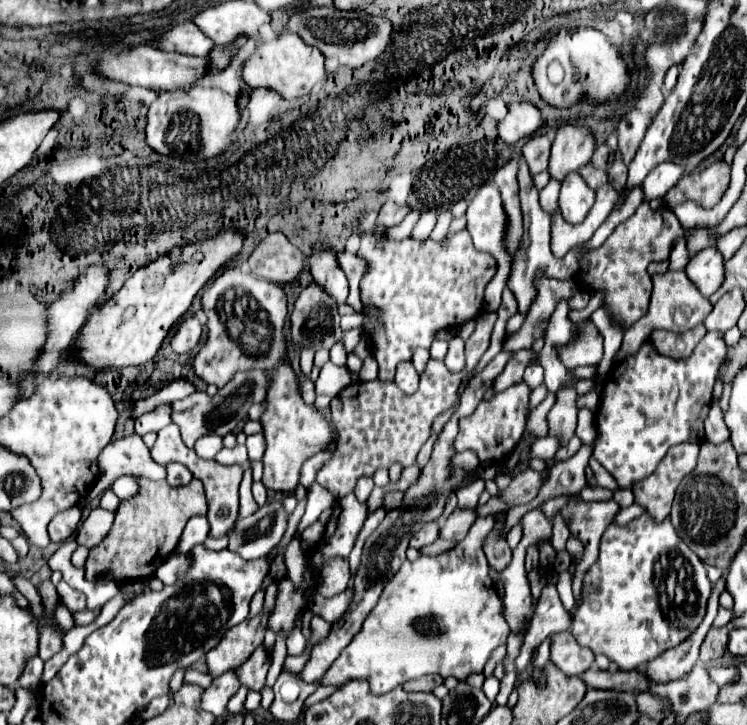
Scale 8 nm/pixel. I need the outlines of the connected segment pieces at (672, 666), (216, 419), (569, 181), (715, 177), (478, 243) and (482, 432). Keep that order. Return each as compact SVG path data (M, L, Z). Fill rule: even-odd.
M721 578L715 584L713 594L711 594L709 604L707 604L707 616L699 624L699 628L683 644L663 652L655 660L651 660L647 666L643 666L641 672L647 676L649 682L673 682L673 680L685 678L691 672L691 668L695 666L695 662L699 658L699 646L701 646L705 634L709 632L715 616L717 616L717 608L719 608L717 598L723 592L723 588L725 588L725 578Z
M253 370L253 372L243 372L237 374L225 388L221 388L221 392L217 392L217 396L209 398L201 392L195 392L183 400L177 400L171 404L171 420L179 426L181 436L185 438L185 444L189 448L195 446L195 442L205 436L205 434L219 434L225 436L229 432L233 432L233 428L245 420L247 410L261 402L265 398L265 390L267 390L267 374Z
M571 172L563 178L561 194L559 194L559 210L565 222L571 224L583 222L593 202L595 202L593 190L585 184L585 180L577 172Z
M725 160L711 164L705 170L695 170L683 174L683 178L665 194L665 202L669 206L681 202L697 202L701 208L713 208L723 198L725 190L731 182L731 166Z
M483 184L479 192L475 194L473 202L467 208L467 230L473 238L473 244L477 250L489 252L497 260L497 278L493 278L485 288L485 308L497 310L501 304L501 292L507 284L509 270L511 270L511 254L507 248L503 248L503 234L507 234L507 214L503 212L503 200L499 196L499 188L495 184Z
M517 384L501 394L495 394L491 400L481 400L481 404L471 416L459 420L459 434L453 440L455 452L473 450L479 458L479 464L505 460L515 450L515 444L521 440L521 434L525 430L525 410L529 402L529 392L531 390L525 384Z

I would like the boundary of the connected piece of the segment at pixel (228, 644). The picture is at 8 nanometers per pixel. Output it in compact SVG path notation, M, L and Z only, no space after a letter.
M263 612L231 628L223 636L223 640L211 652L207 652L209 674L215 678L227 672L229 668L239 668L251 656L251 652L263 644L265 630L267 630L267 616Z

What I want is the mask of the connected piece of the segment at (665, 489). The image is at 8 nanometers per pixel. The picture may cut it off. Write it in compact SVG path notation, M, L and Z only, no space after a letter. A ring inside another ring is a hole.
M677 444L675 448L669 448L659 468L651 476L635 484L635 504L647 508L647 514L661 522L671 510L679 482L683 480L683 476L693 472L697 456L699 444Z

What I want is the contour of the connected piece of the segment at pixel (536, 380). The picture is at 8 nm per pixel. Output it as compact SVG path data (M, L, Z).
M529 366L525 372L525 380L527 380L527 384L531 384L531 390L535 390L537 386L543 384L543 368L541 366Z

